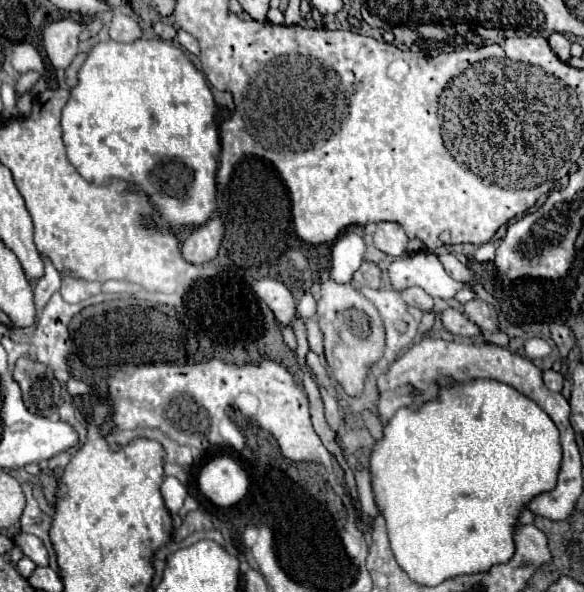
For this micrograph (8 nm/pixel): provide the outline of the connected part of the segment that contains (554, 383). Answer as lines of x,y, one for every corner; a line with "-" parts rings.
547,370
547,372
543,372
543,380
545,380
549,390
553,390
553,392
561,392
563,390
563,376
559,372

